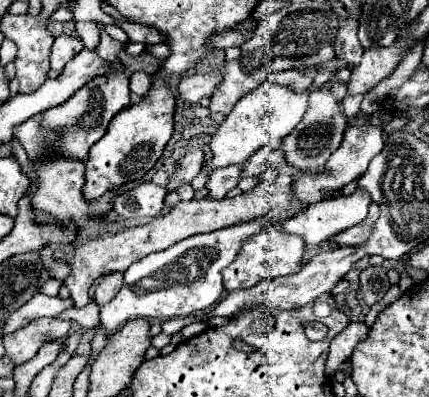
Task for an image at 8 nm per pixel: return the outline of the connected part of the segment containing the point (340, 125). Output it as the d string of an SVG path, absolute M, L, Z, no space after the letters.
M323 85L319 89L311 87L311 91L309 91L309 109L307 109L303 121L281 143L283 151L285 151L285 161L291 167L301 169L301 171L303 169L319 169L321 165L325 165L325 161L331 157L331 153L335 149L339 149L345 129L347 129L347 117L343 115L343 109L337 103L337 99L333 97L333 93L329 91L329 87L327 85Z

